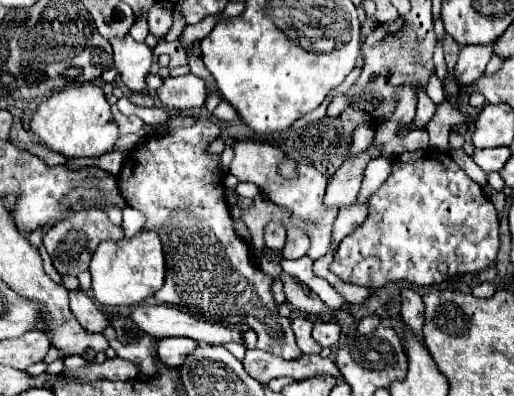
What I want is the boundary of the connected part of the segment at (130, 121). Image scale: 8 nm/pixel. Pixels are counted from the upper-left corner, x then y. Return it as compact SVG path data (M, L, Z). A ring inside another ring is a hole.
M115 105L111 107L111 113L113 113L115 123L119 125L119 131L121 131L121 133L135 133L135 131L139 131L139 129L145 127L145 123L143 123L139 117L135 117L135 115L127 117L127 115L119 113L119 109L117 109Z

